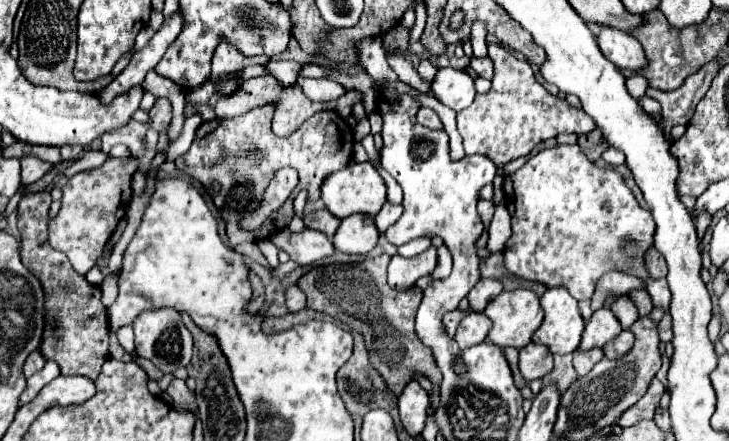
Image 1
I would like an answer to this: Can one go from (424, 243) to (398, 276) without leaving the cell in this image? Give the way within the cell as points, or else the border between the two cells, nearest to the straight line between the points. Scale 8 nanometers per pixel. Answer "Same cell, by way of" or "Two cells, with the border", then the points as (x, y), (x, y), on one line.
Two cells, with the border (397, 253), (405, 258), (412, 258), (427, 250), (429, 246), (432, 246)

